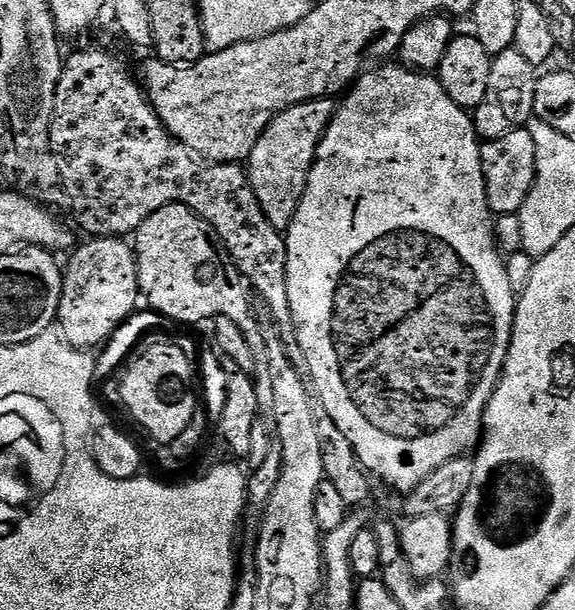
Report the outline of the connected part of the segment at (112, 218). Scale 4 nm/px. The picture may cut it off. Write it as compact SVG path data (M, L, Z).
M76 51L64 61L64 72L58 81L54 121L50 129L50 145L58 161L60 183L64 186L67 206L72 206L75 226L81 232L89 231L92 237L128 237L140 228L150 213L158 213L171 203L186 205L202 217L218 233L232 257L236 268L254 292L255 298L264 302L266 310L276 322L278 338L283 343L288 359L294 365L304 362L298 345L294 317L290 309L290 289L286 289L288 240L281 228L270 225L254 189L247 170L238 163L210 163L178 141L164 128L158 113L152 108L143 86L132 80L132 71L124 59L112 51Z

